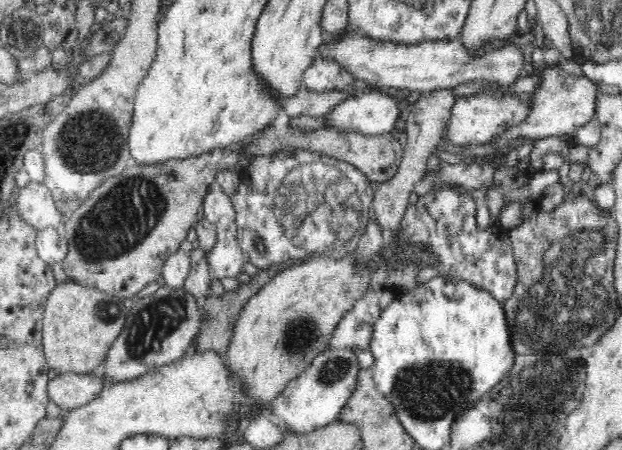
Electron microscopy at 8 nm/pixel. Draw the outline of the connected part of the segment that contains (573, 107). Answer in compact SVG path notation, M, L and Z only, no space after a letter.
M561 61L554 66L536 69L540 78L537 89L532 96L532 114L521 126L506 133L505 137L491 142L490 146L503 148L518 138L545 139L547 137L571 136L596 120L597 102L599 102L599 81L591 80L581 72L581 64Z

